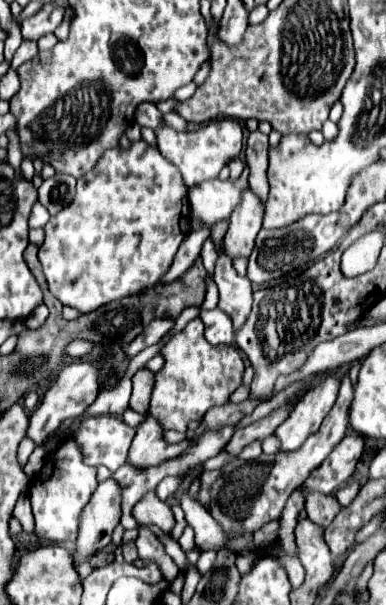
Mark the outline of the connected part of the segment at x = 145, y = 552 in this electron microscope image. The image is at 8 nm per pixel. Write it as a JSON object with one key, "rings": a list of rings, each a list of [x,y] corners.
{"rings":[[[138,526],[138,538],[136,538],[136,548],[138,554],[144,560],[154,560],[162,568],[164,580],[174,580],[178,574],[176,564],[172,558],[162,550],[162,544],[158,544],[158,536],[148,528],[148,526]]]}

